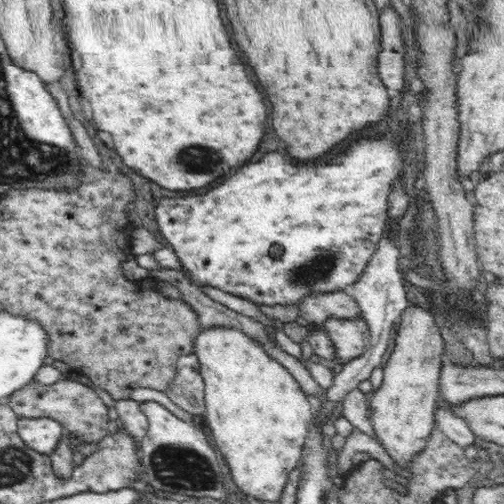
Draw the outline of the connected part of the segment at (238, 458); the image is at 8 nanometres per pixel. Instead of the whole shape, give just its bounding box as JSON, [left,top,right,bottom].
[198,330,312,502]

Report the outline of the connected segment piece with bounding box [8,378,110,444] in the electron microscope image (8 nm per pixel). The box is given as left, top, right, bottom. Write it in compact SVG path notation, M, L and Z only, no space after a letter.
M63 378L54 384L44 385L33 379L10 396L8 405L18 418L53 418L63 426L64 430L81 438L83 442L96 444L110 435L108 429L110 418L106 404L98 398L96 393L78 381Z

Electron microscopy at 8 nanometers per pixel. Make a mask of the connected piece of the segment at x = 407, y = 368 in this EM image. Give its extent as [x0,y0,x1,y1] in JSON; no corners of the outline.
[369,303,446,466]

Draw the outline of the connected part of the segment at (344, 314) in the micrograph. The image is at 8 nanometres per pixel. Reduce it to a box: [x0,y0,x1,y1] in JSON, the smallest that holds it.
[296,291,362,332]

